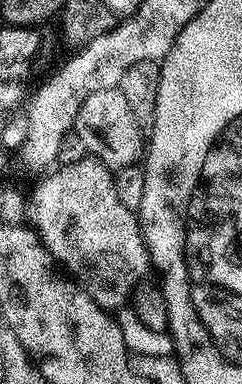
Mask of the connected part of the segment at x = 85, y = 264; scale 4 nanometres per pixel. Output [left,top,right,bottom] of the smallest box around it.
[29,154,152,308]

